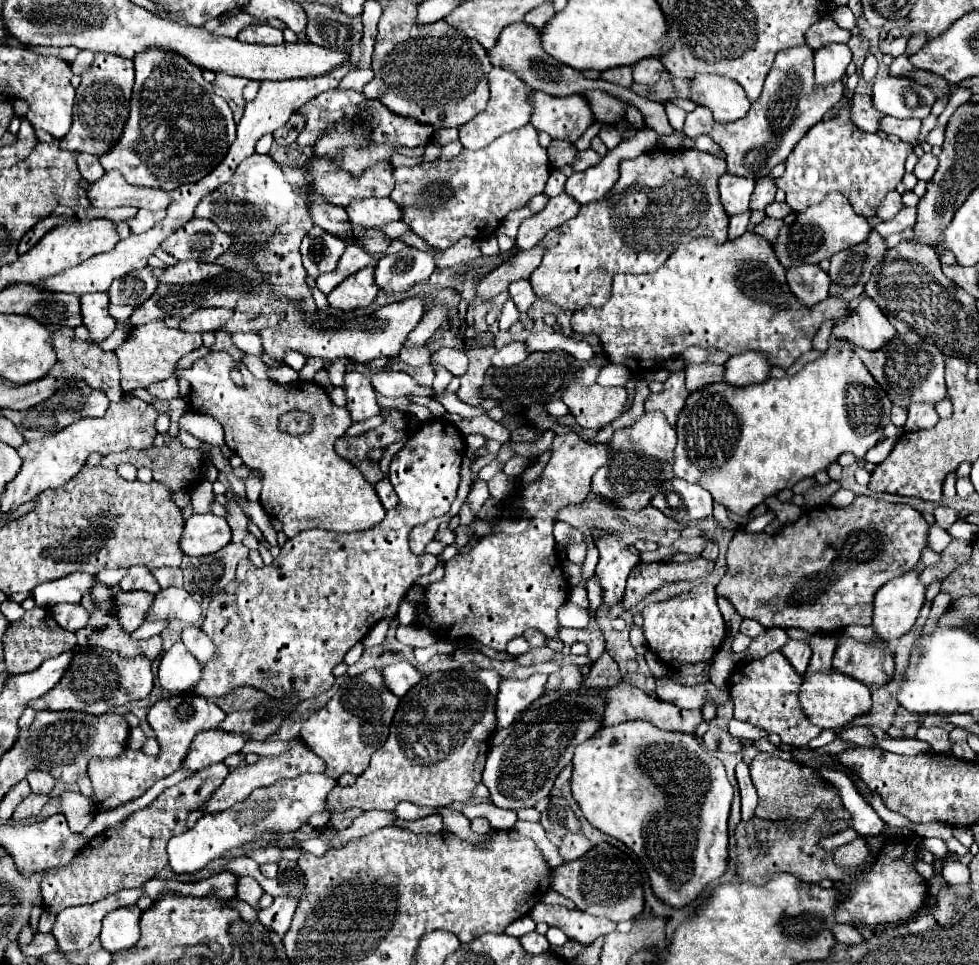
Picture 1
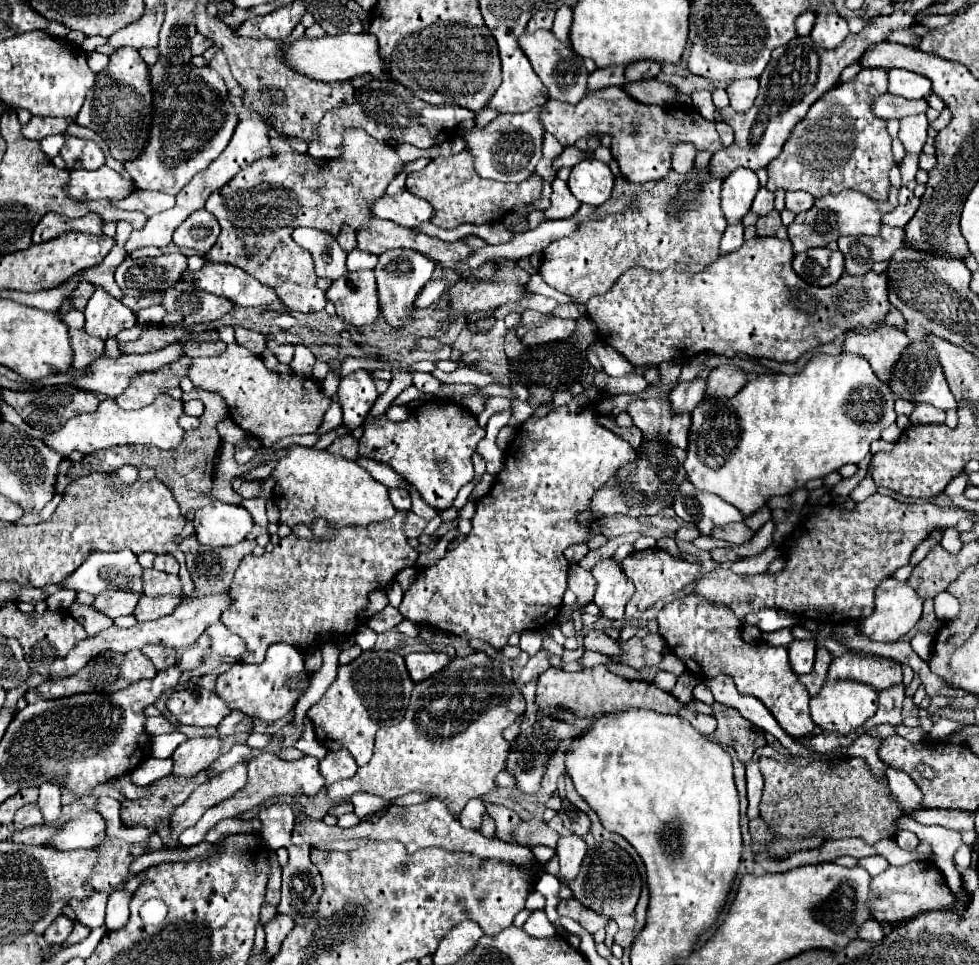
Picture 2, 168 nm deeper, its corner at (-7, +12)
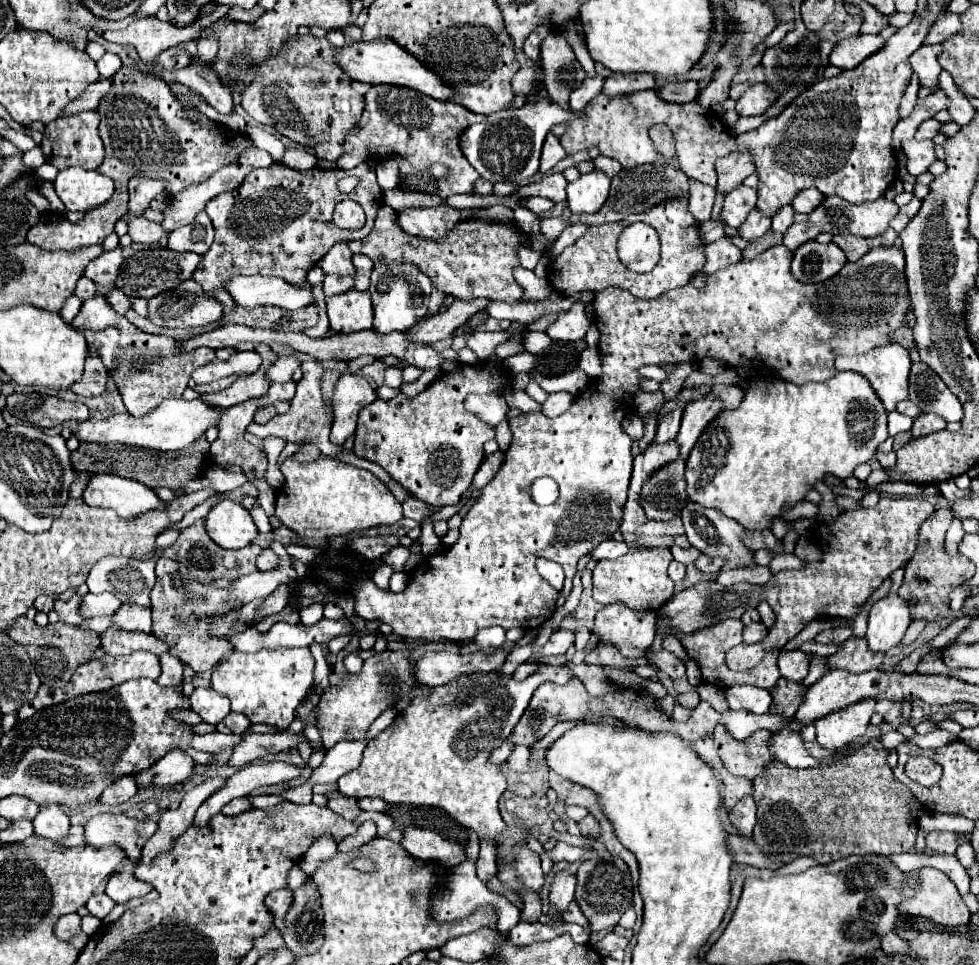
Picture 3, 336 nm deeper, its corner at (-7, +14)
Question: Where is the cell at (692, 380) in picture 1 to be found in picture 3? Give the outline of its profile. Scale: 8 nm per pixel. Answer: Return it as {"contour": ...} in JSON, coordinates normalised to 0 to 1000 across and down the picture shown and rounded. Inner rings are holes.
{"contour":[[[697,422],[688,424],[686,428],[678,430],[676,436],[672,438],[672,447],[670,447],[670,453],[668,457],[672,459],[680,459],[680,457],[686,457],[695,445],[695,434],[697,434]]]}

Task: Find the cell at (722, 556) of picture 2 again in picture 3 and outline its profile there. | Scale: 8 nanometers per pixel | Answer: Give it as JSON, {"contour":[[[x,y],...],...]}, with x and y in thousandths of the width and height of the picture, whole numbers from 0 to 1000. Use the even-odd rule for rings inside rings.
{"contour":[[[715,575],[709,585],[717,592],[717,594],[733,594],[737,590],[737,583],[735,579],[727,579],[727,577],[721,577],[721,575]]]}

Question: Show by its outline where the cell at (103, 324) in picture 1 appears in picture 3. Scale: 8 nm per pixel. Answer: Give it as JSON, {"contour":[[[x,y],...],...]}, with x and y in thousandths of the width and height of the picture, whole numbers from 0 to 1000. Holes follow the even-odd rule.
{"contour":[[[102,304],[84,316],[82,324],[74,333],[74,339],[88,349],[92,360],[100,362],[104,376],[116,389],[116,397],[125,409],[131,428],[137,432],[153,428],[153,424],[159,424],[172,411],[186,411],[196,391],[196,384],[221,372],[215,360],[202,360],[196,366],[178,368],[178,362],[182,362],[188,351],[176,351],[143,343],[127,326],[121,326]],[[137,370],[147,370],[147,374],[133,374]]]}

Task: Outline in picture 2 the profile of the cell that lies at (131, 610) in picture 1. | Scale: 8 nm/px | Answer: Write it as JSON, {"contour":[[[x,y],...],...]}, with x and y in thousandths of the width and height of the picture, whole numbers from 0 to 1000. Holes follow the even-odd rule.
{"contour":[[[106,612],[98,619],[96,629],[112,641],[118,641],[123,637],[133,637],[141,621],[143,617],[137,617],[135,612]]]}

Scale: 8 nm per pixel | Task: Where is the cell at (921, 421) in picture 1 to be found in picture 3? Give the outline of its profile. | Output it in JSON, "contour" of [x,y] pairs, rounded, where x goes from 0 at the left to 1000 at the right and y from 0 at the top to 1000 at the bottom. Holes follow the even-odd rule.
{"contour":[[[942,428],[940,432],[934,434],[932,440],[932,453],[942,453],[942,451],[950,451],[956,447],[966,445],[966,436],[954,428]]]}

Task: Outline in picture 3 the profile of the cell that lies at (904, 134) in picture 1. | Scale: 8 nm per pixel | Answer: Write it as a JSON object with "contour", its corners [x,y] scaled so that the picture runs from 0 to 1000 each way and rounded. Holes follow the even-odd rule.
{"contour":[[[930,144],[921,150],[923,159],[927,161],[927,179],[938,183],[942,179],[948,177],[948,173],[956,167],[956,159],[954,159],[954,148],[952,146],[936,146]]]}

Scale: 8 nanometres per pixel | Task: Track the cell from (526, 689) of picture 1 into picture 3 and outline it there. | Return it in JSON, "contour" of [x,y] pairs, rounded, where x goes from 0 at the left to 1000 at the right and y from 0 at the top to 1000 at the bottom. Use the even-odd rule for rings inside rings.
{"contour":[[[570,652],[562,662],[560,666],[550,675],[545,677],[545,681],[562,681],[562,679],[576,679],[582,668],[586,666],[586,660],[588,660],[588,654],[580,654],[580,652]]]}

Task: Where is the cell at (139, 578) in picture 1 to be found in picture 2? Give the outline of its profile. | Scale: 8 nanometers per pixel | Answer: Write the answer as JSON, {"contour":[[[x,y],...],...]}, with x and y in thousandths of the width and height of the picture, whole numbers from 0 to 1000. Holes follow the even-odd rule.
{"contour":[[[157,588],[145,590],[145,606],[147,606],[147,617],[153,617],[153,619],[168,617],[168,615],[186,617],[182,596],[174,596],[174,594],[161,592]]]}

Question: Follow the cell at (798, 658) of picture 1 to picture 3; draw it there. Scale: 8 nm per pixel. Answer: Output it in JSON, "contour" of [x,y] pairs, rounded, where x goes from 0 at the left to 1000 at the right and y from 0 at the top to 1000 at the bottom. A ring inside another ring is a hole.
{"contour":[[[803,675],[795,681],[795,693],[797,699],[805,706],[819,706],[825,699],[825,691],[827,691],[827,681],[821,675]]]}

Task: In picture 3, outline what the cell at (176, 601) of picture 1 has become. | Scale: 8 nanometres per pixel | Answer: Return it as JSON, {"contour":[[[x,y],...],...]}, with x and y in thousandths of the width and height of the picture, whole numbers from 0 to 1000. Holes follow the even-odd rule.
{"contour":[[[125,627],[121,635],[114,637],[114,648],[125,654],[143,654],[153,656],[155,654],[155,641],[151,629],[141,627]]]}

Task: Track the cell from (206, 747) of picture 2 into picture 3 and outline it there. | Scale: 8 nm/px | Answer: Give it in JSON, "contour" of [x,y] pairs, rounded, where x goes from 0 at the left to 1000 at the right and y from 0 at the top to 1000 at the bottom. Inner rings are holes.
{"contour":[[[176,776],[161,791],[157,791],[153,795],[153,799],[157,801],[155,816],[157,818],[168,818],[168,816],[190,809],[194,805],[194,801],[198,799],[198,789],[188,778]]]}

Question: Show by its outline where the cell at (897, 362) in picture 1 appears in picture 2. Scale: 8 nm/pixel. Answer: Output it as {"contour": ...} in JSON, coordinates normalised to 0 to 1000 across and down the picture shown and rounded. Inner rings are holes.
{"contour":[[[944,351],[934,353],[930,360],[925,360],[925,364],[921,366],[921,372],[917,372],[917,380],[913,380],[913,389],[909,393],[911,405],[915,411],[921,411],[925,416],[932,418],[950,418],[958,424],[977,424],[977,413],[970,407],[970,401],[966,397],[962,378],[958,376],[958,368],[954,364],[954,360],[950,360],[950,355],[946,355]]]}

